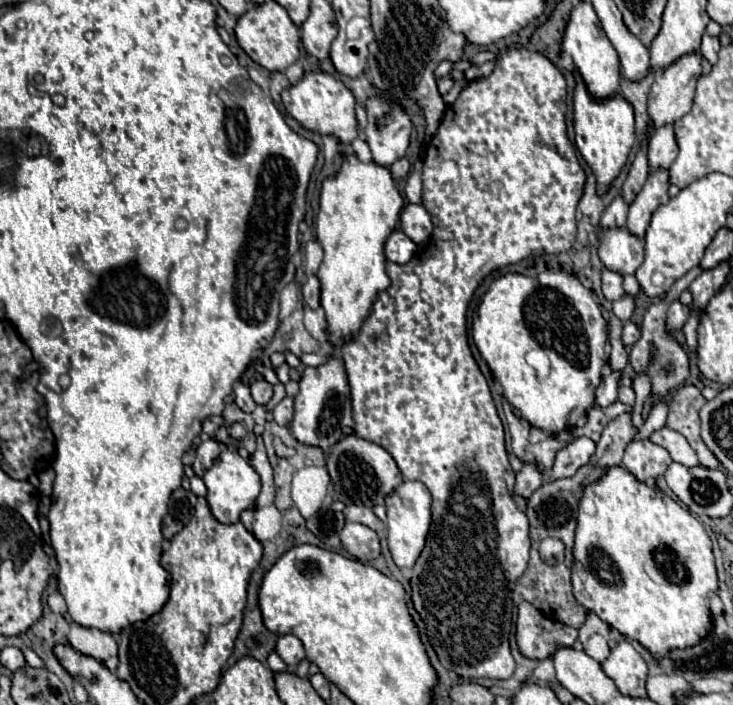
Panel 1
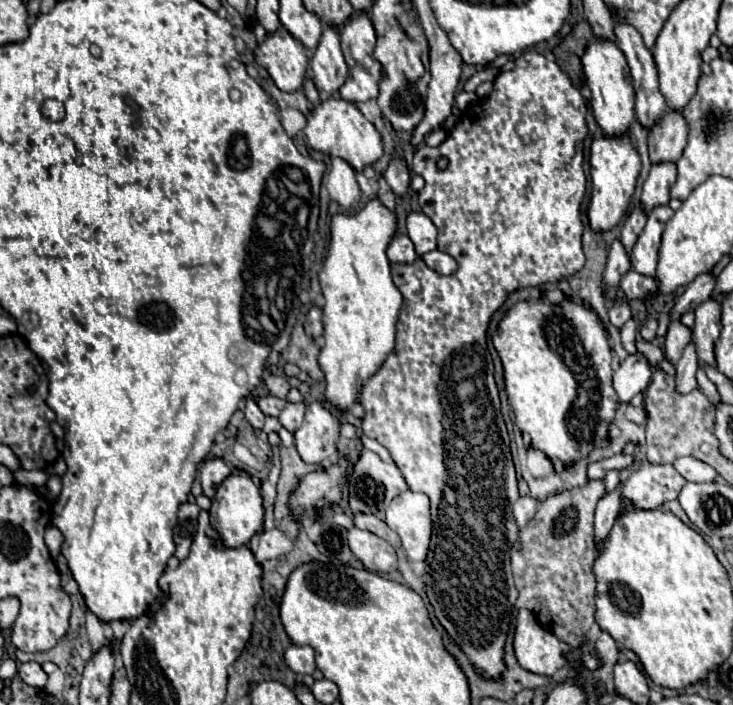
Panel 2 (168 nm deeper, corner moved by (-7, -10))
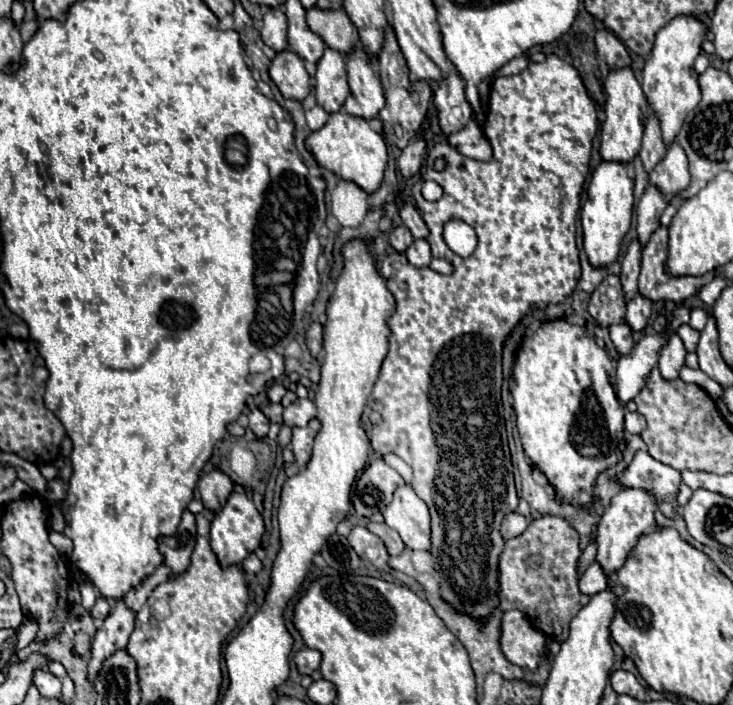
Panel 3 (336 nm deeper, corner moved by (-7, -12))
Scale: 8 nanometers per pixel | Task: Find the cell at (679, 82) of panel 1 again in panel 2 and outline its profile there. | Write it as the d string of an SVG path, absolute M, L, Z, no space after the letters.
M668 110L660 124L656 124L648 134L648 148L652 164L662 162L678 162L680 154L684 152L688 136L688 126L680 112Z

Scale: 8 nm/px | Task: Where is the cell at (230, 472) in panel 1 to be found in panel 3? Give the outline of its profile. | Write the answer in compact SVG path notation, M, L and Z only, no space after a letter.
M232 492L226 504L216 512L212 526L210 526L210 546L218 556L220 566L240 564L250 552L254 552L264 534L264 520L256 510L254 502L248 498L246 492Z

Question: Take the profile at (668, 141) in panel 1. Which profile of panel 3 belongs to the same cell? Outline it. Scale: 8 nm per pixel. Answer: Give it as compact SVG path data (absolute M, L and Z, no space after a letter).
M648 184L644 190L644 196L640 198L640 202L636 206L636 216L638 216L636 230L638 230L642 244L646 244L648 236L660 226L660 216L666 206L668 206L668 200L662 194L662 190Z

